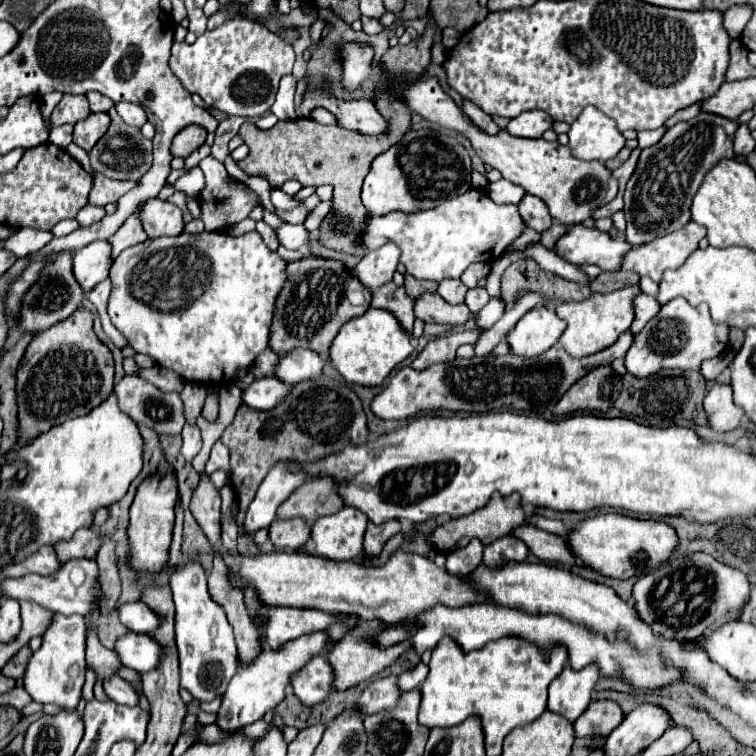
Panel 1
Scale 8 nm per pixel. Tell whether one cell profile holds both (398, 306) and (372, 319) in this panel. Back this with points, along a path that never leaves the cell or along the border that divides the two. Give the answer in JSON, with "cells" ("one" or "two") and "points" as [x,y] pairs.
{"cells":"two","points":[[370,307],[388,310],[395,318],[399,319],[401,328],[408,335],[411,334]]}

